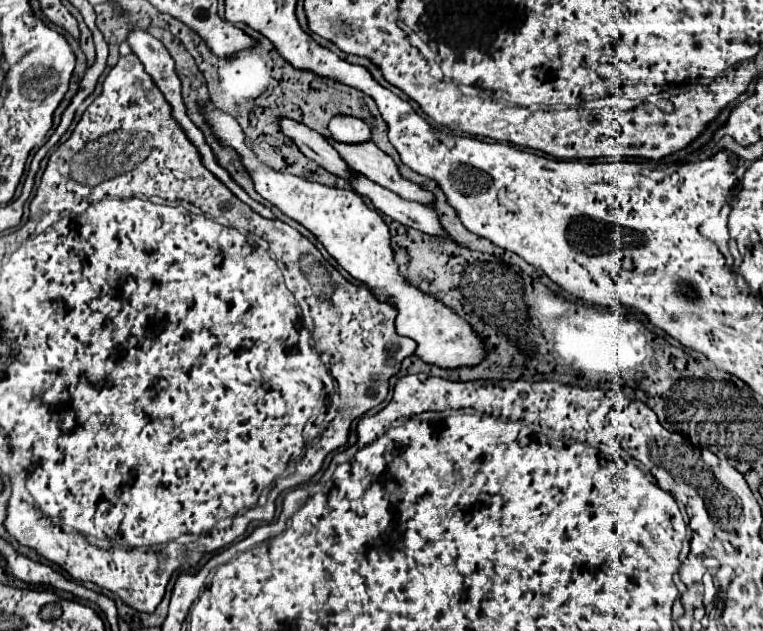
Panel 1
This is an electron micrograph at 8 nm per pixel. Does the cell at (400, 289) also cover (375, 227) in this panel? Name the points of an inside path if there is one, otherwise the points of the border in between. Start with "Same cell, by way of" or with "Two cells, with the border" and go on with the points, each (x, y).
Same cell, by way of (377, 260)

